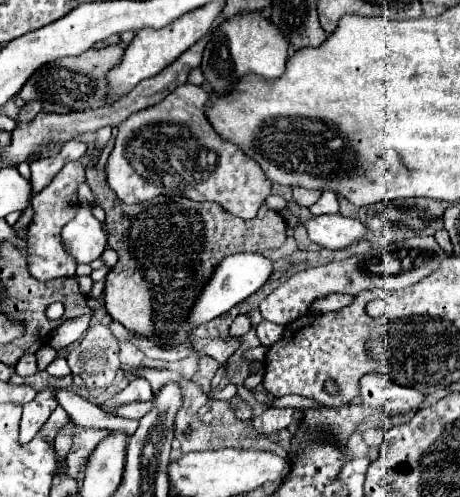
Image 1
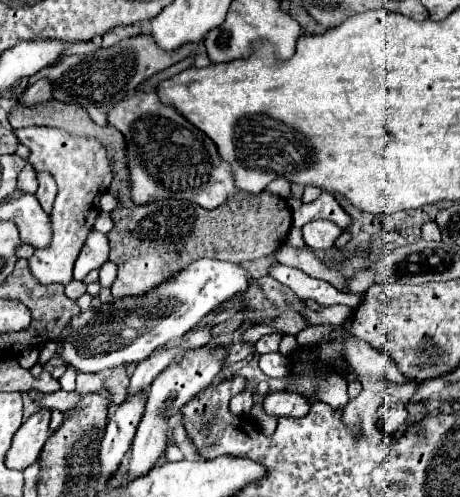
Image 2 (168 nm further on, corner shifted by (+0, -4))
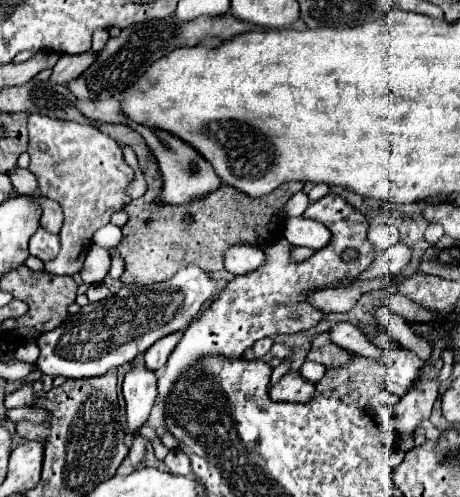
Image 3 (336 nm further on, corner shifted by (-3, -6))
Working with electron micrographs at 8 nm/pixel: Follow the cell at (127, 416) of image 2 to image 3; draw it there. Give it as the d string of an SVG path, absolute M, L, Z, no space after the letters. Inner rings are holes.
M143 364L133 366L123 380L123 396L127 402L127 424L131 438L147 420L157 400L157 376Z

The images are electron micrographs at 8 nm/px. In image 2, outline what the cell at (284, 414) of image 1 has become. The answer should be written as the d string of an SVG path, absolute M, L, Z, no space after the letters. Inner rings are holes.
M274 392L264 398L264 412L276 418L302 418L310 410L310 402L304 396L292 392Z

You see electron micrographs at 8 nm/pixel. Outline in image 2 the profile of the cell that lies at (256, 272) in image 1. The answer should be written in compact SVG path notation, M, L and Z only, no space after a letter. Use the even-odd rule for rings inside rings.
M202 258L142 298L122 298L80 312L62 332L62 358L78 372L100 372L122 364L142 362L156 348L182 338L186 332L230 298L248 290L250 272L234 262Z

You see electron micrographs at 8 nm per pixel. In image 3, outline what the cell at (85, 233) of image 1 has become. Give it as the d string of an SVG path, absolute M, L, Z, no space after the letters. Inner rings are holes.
M93 244L89 248L89 256L85 258L85 264L81 268L81 280L87 282L87 284L99 284L99 282L103 282L103 278L109 272L109 264L111 264L109 250Z

